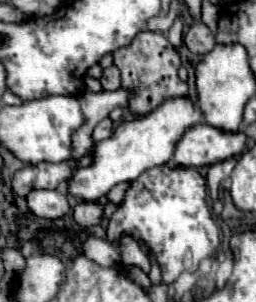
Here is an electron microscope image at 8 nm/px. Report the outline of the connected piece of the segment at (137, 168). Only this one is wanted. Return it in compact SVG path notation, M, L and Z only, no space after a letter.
M167 99L157 111L137 117L129 123L121 123L111 137L99 141L91 153L91 163L87 167L77 167L67 183L69 195L79 201L99 201L105 197L117 183L135 181L143 171L163 165L171 159L173 147L177 139L181 139L183 131L193 127L199 121L199 109L187 99Z

